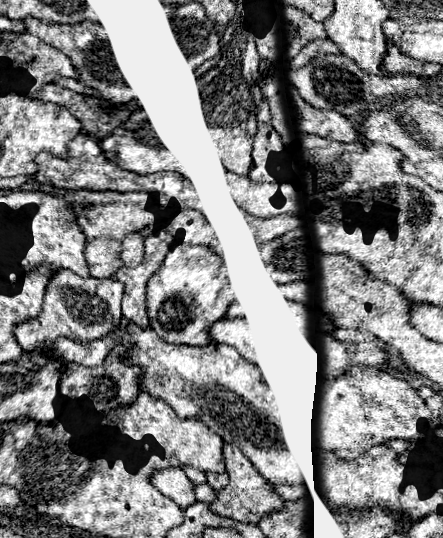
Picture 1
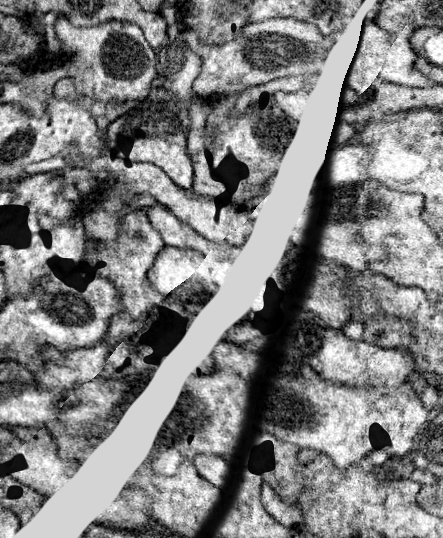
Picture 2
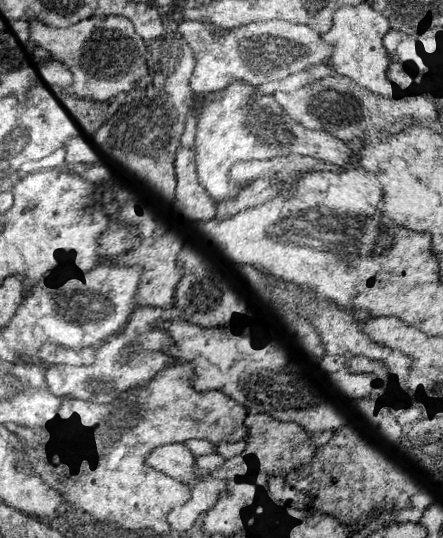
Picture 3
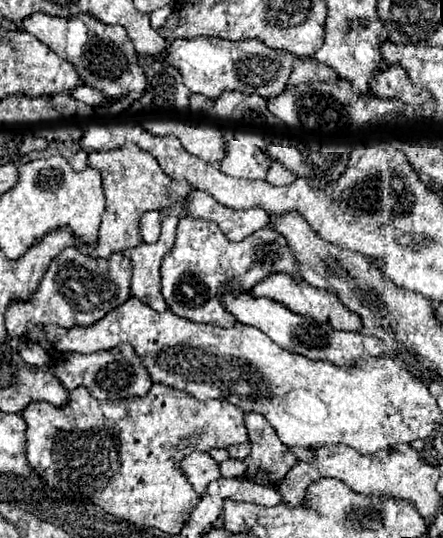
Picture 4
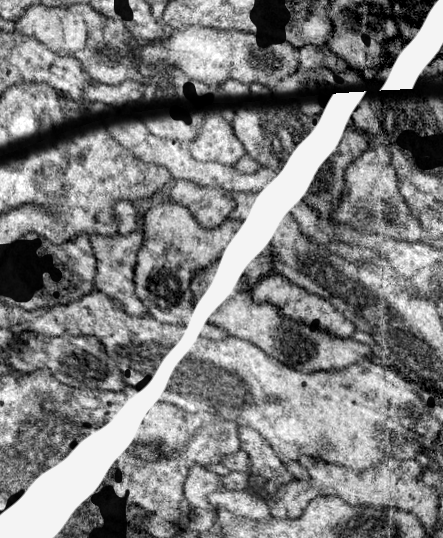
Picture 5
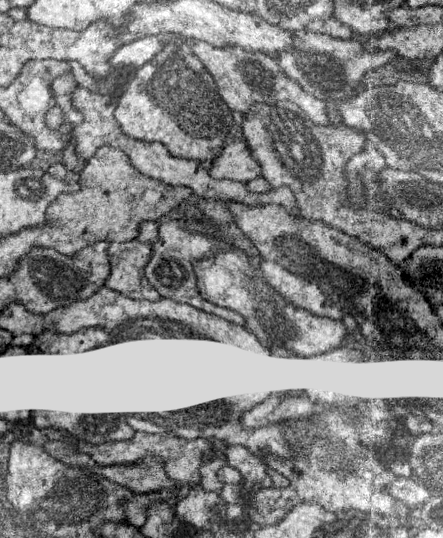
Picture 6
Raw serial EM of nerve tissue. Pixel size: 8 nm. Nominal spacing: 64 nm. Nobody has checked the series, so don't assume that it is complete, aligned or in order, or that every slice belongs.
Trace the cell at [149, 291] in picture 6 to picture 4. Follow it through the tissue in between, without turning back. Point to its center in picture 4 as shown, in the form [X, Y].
[146, 261]

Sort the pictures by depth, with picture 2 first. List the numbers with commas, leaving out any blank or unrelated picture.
2, 3, 1, 4, 5, 6

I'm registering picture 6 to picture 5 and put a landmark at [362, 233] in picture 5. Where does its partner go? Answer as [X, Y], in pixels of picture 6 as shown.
[352, 219]

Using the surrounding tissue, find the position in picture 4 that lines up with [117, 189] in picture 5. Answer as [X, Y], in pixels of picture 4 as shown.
[150, 207]

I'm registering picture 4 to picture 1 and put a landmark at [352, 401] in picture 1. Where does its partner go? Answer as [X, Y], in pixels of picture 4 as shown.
[377, 398]

